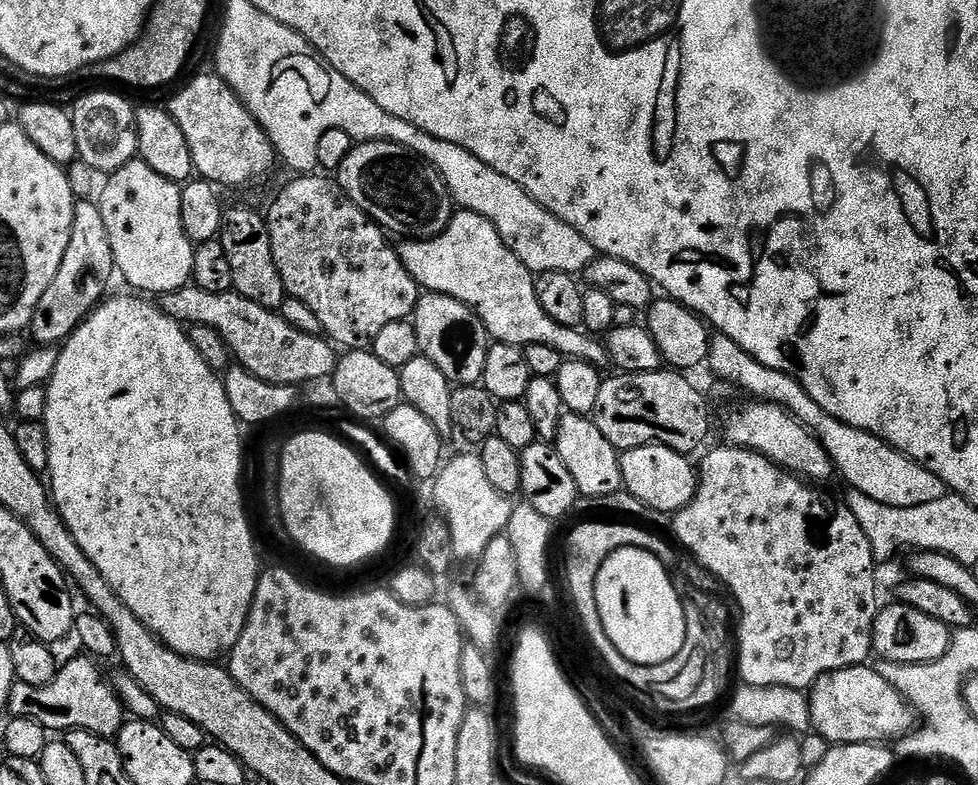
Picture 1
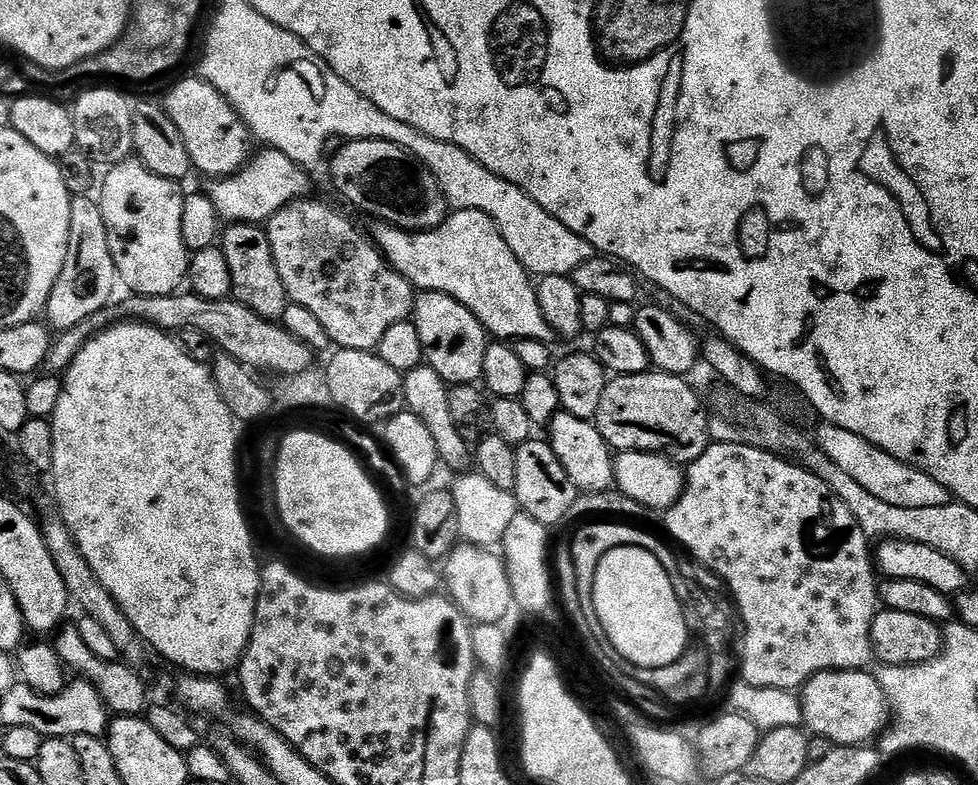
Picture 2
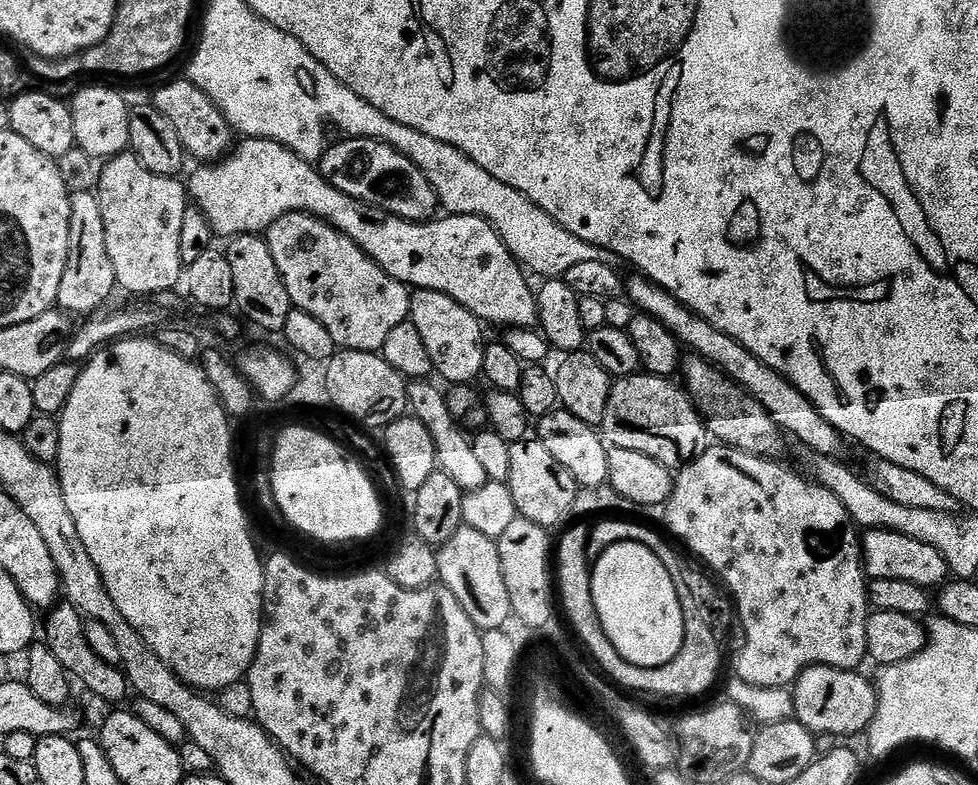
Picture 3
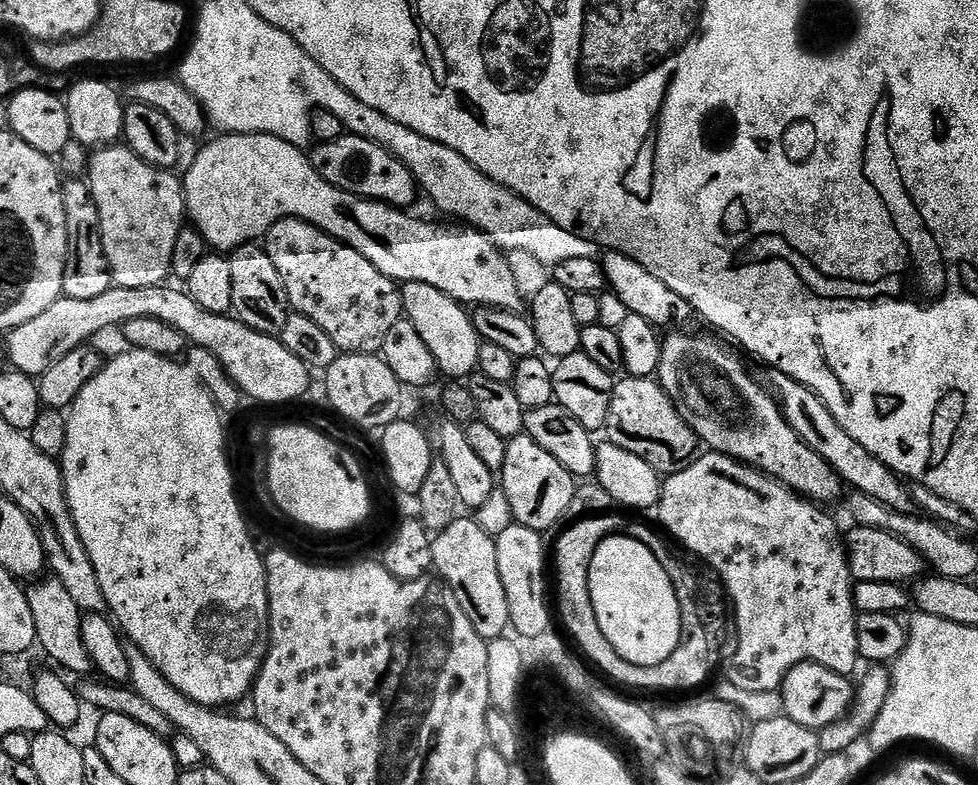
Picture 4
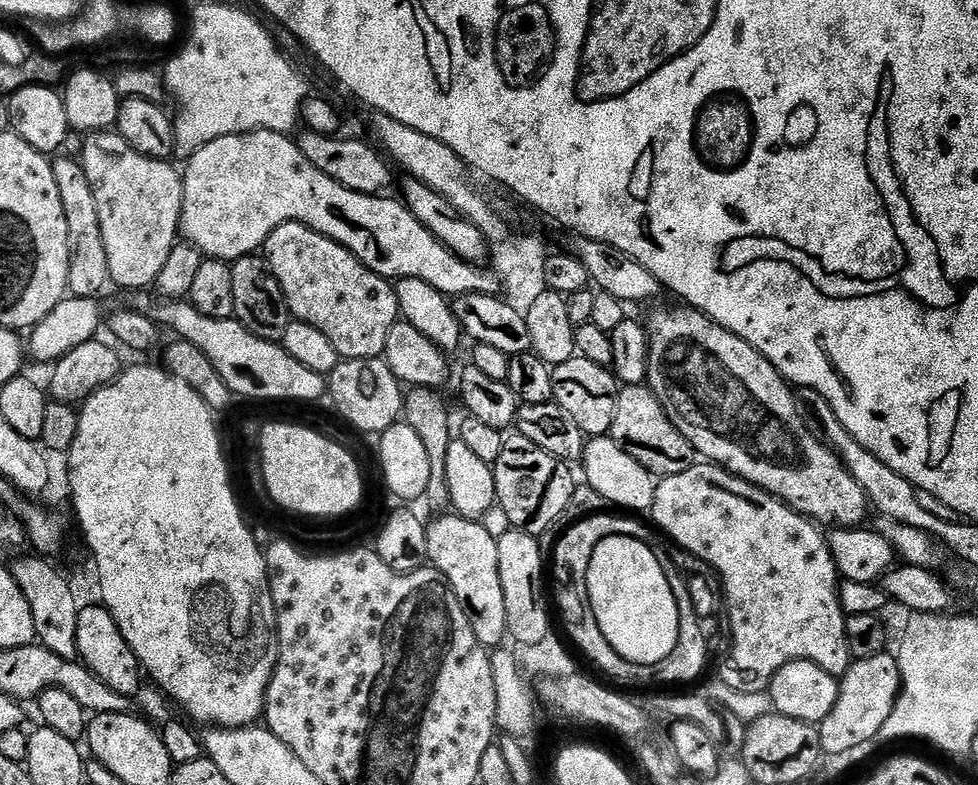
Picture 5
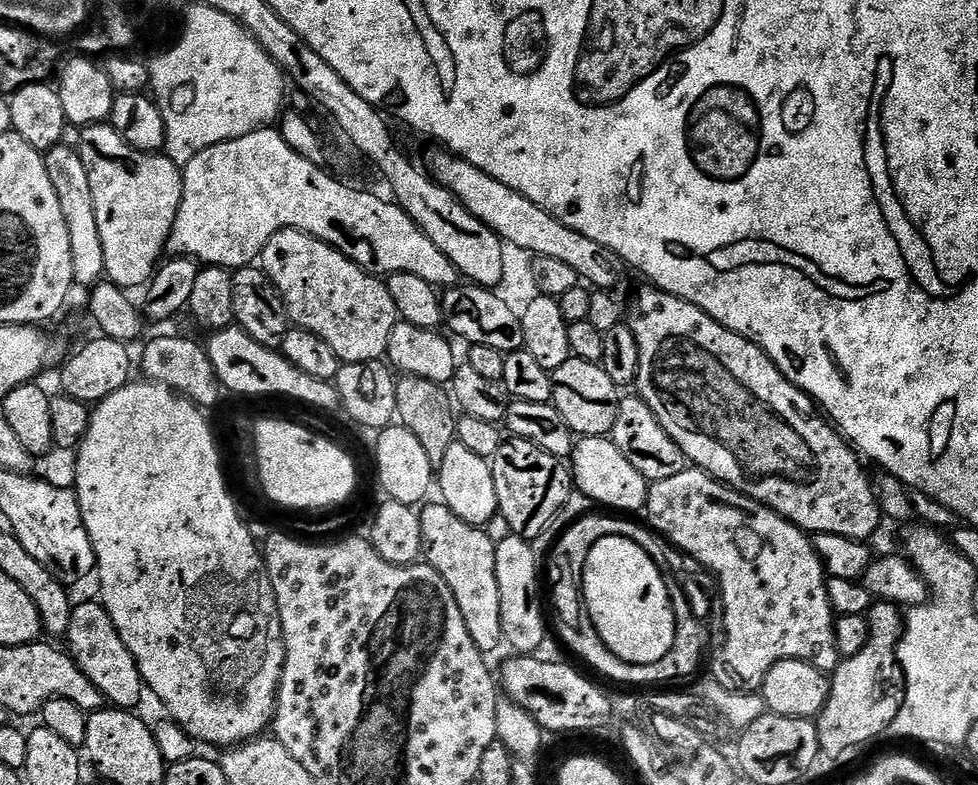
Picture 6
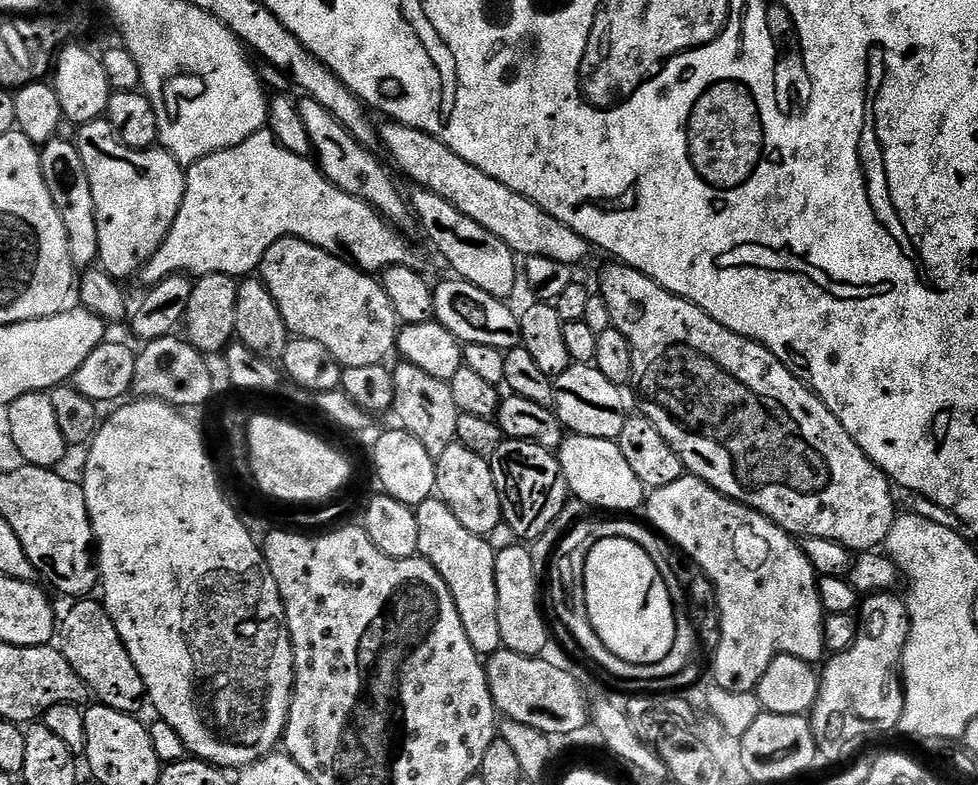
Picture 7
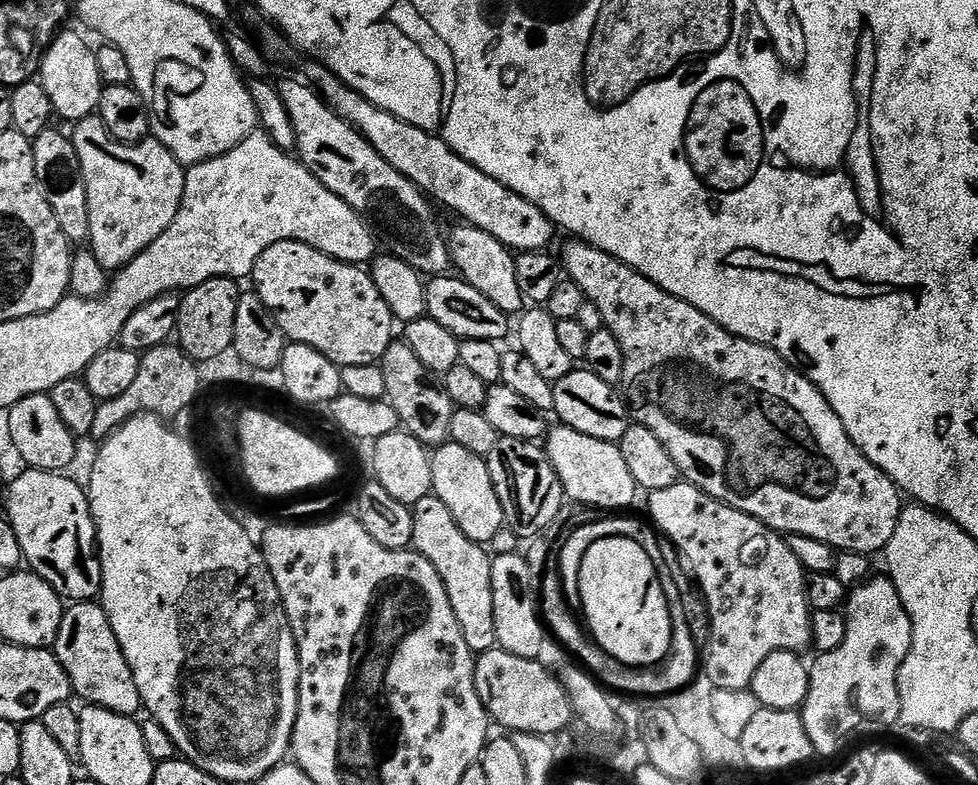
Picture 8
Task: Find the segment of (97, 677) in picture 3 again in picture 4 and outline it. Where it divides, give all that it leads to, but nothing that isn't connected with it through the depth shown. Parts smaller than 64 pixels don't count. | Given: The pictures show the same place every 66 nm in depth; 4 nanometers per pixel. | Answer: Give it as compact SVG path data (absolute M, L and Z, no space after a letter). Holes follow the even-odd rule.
M37 579L33 583L37 584L27 589L30 611L34 613L34 630L39 651L44 651L57 664L53 665L65 673L77 672L80 676L86 675L87 672L91 673L93 671L92 659L86 650L86 642L82 642L84 616L78 602L74 602L73 596L67 592L66 586L62 586L60 580L44 579Z

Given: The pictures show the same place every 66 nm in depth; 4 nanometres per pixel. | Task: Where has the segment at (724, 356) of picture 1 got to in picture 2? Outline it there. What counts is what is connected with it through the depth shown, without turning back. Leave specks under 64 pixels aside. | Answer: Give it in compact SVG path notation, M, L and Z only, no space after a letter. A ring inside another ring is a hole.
M824 422L814 435L814 442L818 448L836 466L843 471L858 486L865 487L874 498L881 499L882 502L889 503L890 506L905 507L906 509L921 509L923 507L935 507L948 505L953 501L953 496L944 486L939 486L934 478L930 478L924 471L916 467L910 467L906 463L899 462L890 454L886 454L880 447L873 443L866 442L864 438L853 434L850 430L836 427L833 424Z

